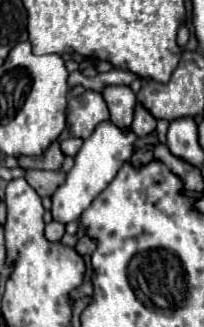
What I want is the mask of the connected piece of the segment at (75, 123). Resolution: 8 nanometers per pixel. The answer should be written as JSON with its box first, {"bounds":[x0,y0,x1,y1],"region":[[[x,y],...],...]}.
{"bounds":[68,91,110,139],"region":[[[86,91],[78,97],[68,99],[68,127],[74,137],[88,139],[92,129],[100,125],[100,121],[108,121],[110,113],[106,101],[96,91]]]}

